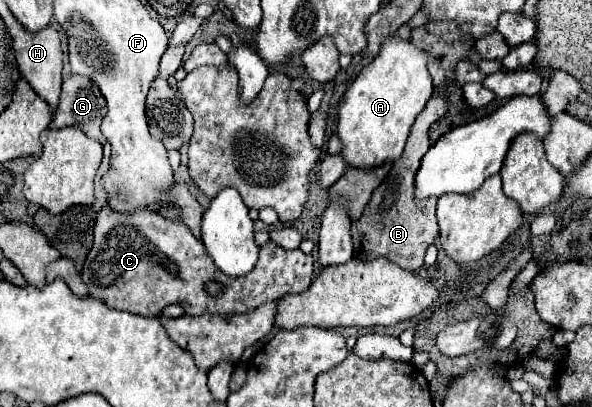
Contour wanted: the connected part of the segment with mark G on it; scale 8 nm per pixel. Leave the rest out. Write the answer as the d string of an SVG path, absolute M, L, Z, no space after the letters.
M71 75L63 81L61 101L49 127L51 129L61 129L67 125L79 127L89 137L95 137L105 145L105 139L99 131L105 113L107 107L99 87L89 77Z

